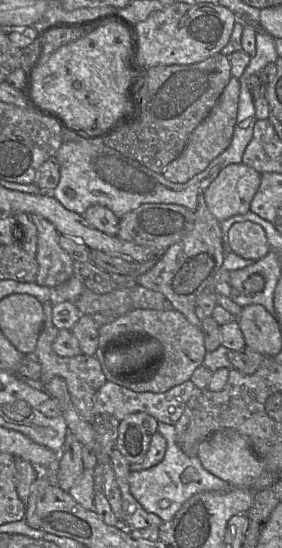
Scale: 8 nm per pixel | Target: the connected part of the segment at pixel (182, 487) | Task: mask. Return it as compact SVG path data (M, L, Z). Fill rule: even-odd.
M158 422L157 431L167 442L162 461L148 469L130 472L129 475L130 492L147 512L159 516L165 524L170 523L183 504L193 495L203 491L228 491L234 488L207 471L198 457L190 457L179 448L174 425ZM187 467L196 469L196 478L190 482L183 482L181 475Z

